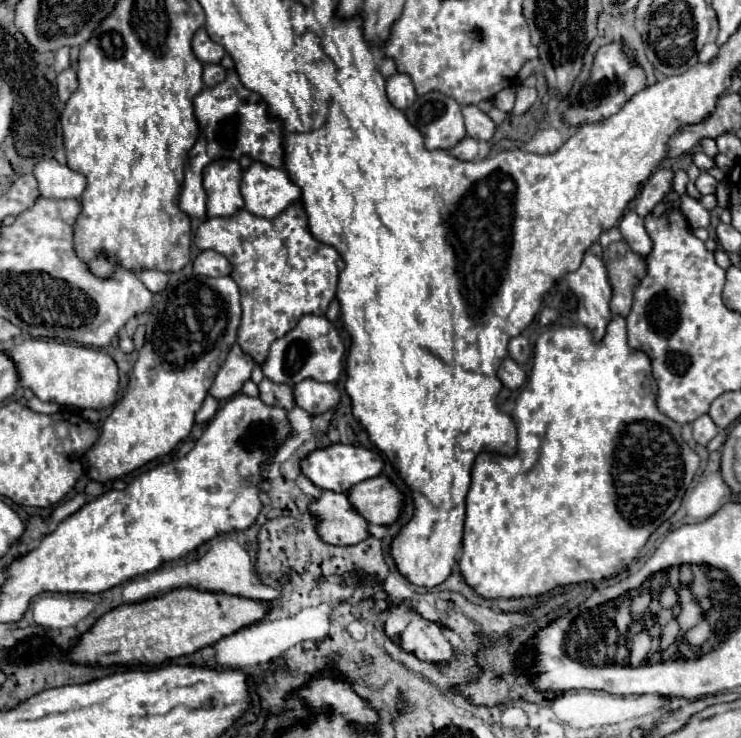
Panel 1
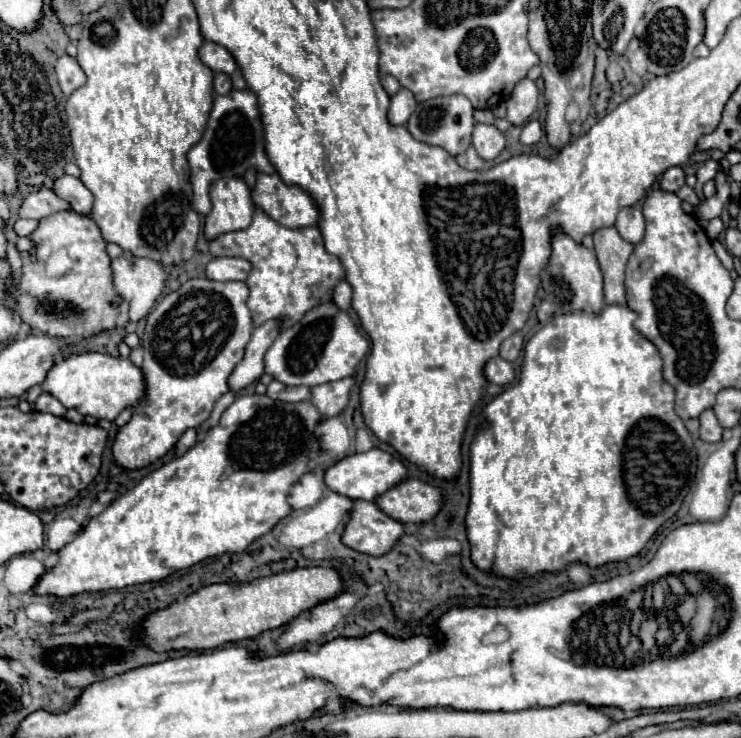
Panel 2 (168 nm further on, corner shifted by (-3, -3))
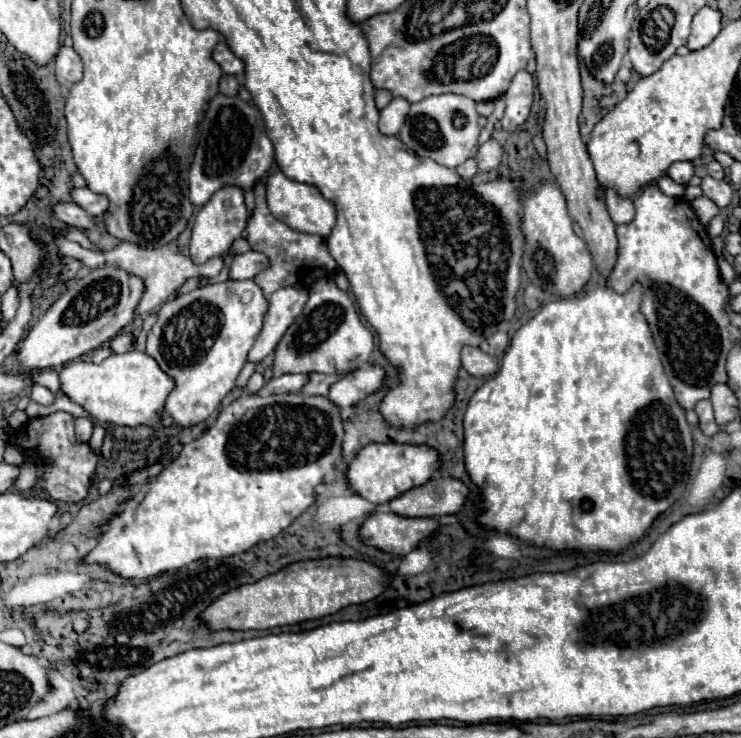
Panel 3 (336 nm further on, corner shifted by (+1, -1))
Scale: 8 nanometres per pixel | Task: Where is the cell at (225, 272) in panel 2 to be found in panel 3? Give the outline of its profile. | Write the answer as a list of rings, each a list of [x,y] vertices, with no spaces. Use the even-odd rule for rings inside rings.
[[[244,252],[244,254],[238,254],[232,262],[232,268],[230,268],[230,278],[232,280],[250,280],[254,278],[256,274],[260,274],[262,270],[266,270],[270,264],[268,256],[264,256],[262,252]]]

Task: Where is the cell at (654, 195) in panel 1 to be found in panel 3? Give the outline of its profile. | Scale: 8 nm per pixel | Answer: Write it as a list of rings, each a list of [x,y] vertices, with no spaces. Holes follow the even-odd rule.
[[[674,162],[666,174],[678,184],[688,184],[690,178],[694,176],[694,164],[692,162]]]

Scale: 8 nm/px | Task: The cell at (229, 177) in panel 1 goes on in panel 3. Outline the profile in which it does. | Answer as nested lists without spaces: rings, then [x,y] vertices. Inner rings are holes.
[[[236,186],[220,188],[196,214],[194,226],[192,226],[192,240],[190,240],[190,258],[194,264],[204,264],[210,258],[224,256],[232,242],[242,236],[246,228],[246,206],[244,206],[244,194]]]

